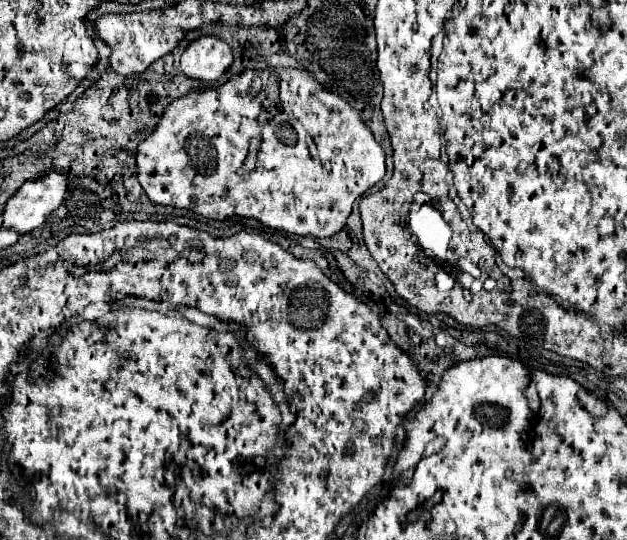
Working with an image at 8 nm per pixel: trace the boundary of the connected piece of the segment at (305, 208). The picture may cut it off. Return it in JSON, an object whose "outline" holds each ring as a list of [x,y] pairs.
{"outline":[[[265,69],[235,75],[219,89],[189,91],[175,99],[157,129],[139,145],[137,167],[137,179],[153,203],[189,209],[215,221],[239,215],[295,235],[331,237],[345,225],[355,199],[385,177],[385,153],[359,113],[323,89],[311,73]]]}

